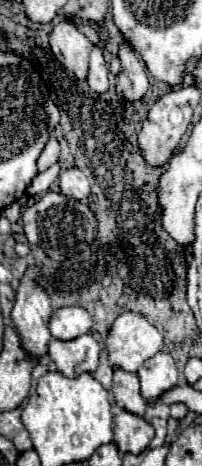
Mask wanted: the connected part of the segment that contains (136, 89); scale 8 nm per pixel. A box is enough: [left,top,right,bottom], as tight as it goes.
[116,38,148,102]

